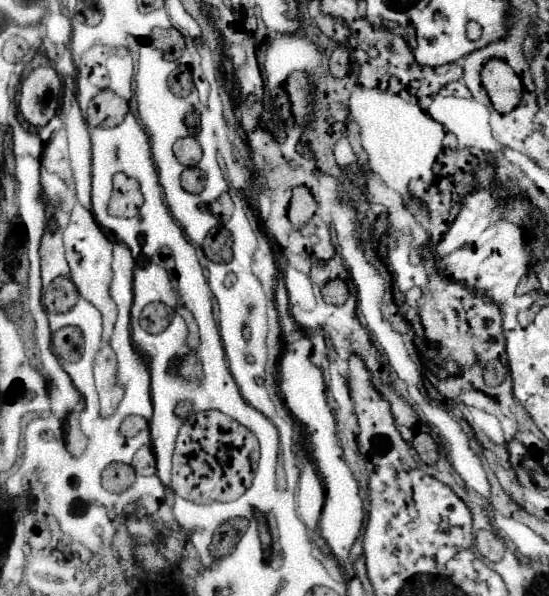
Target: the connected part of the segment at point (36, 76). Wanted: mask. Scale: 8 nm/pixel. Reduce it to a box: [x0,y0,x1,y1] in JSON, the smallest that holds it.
[19,66,61,126]

